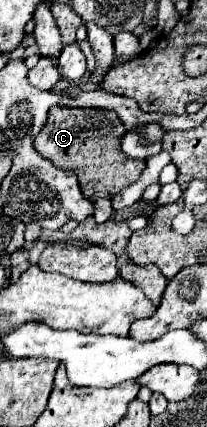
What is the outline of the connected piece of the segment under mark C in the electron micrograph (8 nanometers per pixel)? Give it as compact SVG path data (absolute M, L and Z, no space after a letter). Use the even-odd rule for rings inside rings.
M51 107L47 123L35 137L35 149L49 159L57 169L69 169L77 175L85 199L113 199L125 187L135 183L143 171L145 161L127 161L119 149L119 137L125 133L125 125L117 113L103 109L69 109Z

